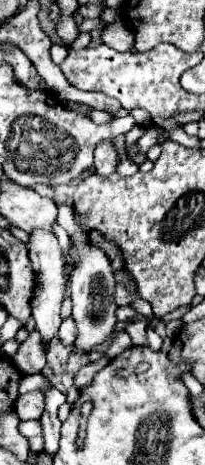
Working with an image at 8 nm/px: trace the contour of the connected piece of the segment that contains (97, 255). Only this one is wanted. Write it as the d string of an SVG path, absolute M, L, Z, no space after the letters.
M65 204L58 205L57 223L62 226L70 240L72 240L72 256L76 260L76 266L70 274L70 298L74 302L74 310L72 310L72 318L76 320L76 328L78 328L78 338L74 342L76 352L88 352L94 346L102 344L116 326L116 302L114 302L114 270L110 266L110 260L106 256L106 252L94 244L88 244L88 232L84 232L76 220L74 220L73 208Z

